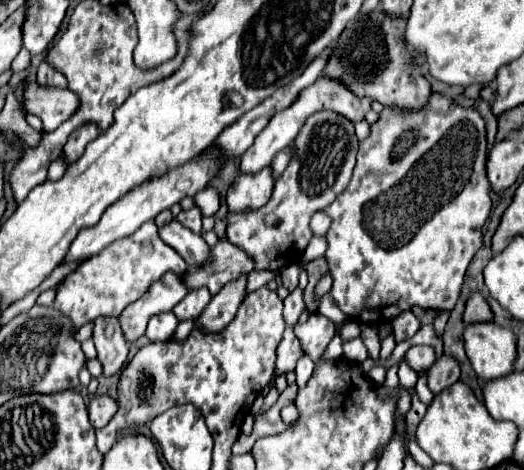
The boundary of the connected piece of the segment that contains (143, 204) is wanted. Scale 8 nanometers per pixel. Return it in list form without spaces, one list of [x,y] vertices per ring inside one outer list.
[[[196,156],[196,160],[192,160],[188,164],[182,164],[180,168],[174,168],[172,172],[168,172],[168,176],[162,176],[160,180],[148,180],[148,184],[142,184],[140,188],[136,188],[136,192],[128,192],[128,196],[124,196],[120,202],[112,204],[104,212],[104,216],[100,218],[100,222],[96,226],[80,230],[62,262],[70,264],[70,262],[78,262],[78,260],[96,256],[108,244],[112,244],[112,242],[136,232],[136,228],[140,228],[140,224],[144,224],[148,220],[154,220],[162,210],[178,204],[186,196],[194,196],[196,192],[204,190],[220,168],[222,168],[222,164],[218,164],[218,166],[216,164],[208,164],[208,160],[204,162],[204,160],[200,160],[200,156]]]

